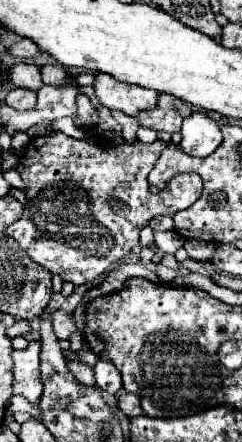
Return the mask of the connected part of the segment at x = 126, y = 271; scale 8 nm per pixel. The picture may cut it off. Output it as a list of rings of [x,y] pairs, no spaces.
[[[132,263],[132,265],[122,265],[122,267],[118,267],[118,269],[112,269],[112,271],[106,275],[106,279],[100,283],[98,293],[100,293],[100,295],[116,293],[116,291],[120,291],[120,289],[124,287],[124,283],[126,283],[128,279],[132,279],[132,277],[144,277],[144,279],[152,280],[156,283],[163,283],[156,273],[152,273],[146,265],[142,265],[142,263],[134,265],[134,263]]]

